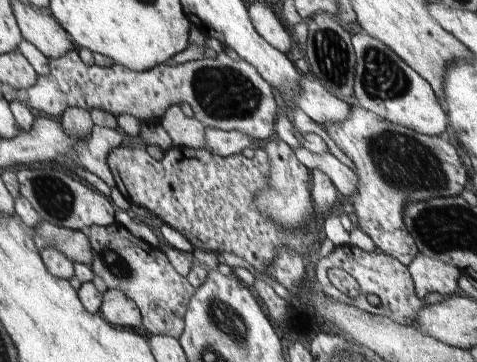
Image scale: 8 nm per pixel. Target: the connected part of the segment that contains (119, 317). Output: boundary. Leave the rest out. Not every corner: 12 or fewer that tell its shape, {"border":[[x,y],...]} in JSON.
{"border":[[124,292],[102,294],[100,314],[109,324],[140,328],[141,310]]}

